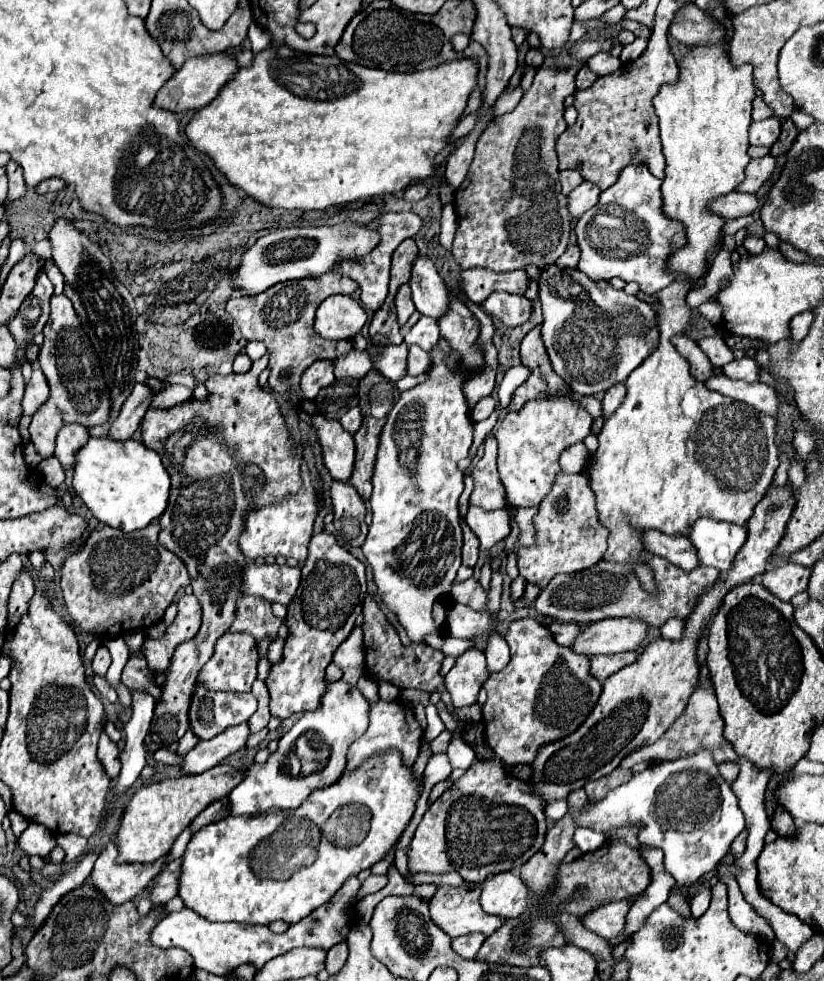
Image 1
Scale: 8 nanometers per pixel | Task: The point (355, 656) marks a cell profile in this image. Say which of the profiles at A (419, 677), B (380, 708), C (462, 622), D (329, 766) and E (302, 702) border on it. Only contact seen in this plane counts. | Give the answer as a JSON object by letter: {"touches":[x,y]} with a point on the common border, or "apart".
{"A":{"touches":[363,650]},"B":"apart","C":"apart","D":{"touches":[348,682]},"E":{"touches":[342,642]}}

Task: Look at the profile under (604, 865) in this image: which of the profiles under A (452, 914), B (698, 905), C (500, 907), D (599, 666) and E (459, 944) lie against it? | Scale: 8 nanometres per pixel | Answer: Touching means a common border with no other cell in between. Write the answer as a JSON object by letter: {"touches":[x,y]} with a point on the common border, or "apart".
{"A":{"touches":[496,929]},"B":"apart","C":{"touches":[524,911]},"D":"apart","E":{"touches":[480,947]}}

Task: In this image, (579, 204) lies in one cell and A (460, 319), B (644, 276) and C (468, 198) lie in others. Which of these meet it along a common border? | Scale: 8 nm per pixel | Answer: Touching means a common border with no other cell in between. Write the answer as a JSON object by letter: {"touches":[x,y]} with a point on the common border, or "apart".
{"A":"apart","B":{"touches":[590,208]},"C":{"touches":[567,206]}}

